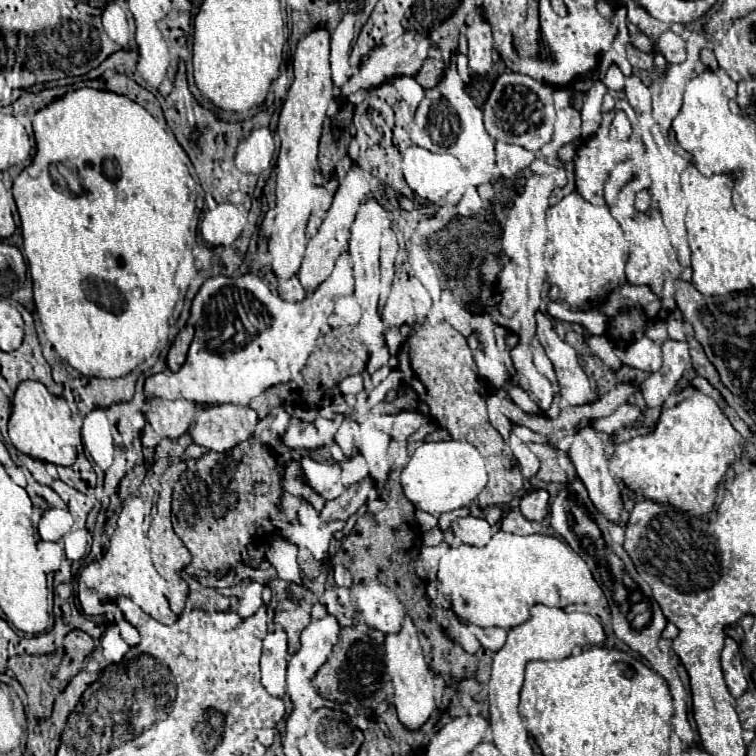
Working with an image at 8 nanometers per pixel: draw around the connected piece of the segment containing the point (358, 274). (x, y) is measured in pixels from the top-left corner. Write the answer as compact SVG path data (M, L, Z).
M367 199L361 203L361 207L357 207L357 215L355 221L351 225L351 245L349 245L349 255L351 255L351 263L353 263L353 279L355 279L355 289L353 289L353 297L357 299L357 303L361 305L361 321L359 321L359 335L367 341L367 345L371 349L377 347L379 339L385 333L385 323L381 321L379 313L377 313L377 303L379 303L380 295L380 269L379 269L379 251L381 251L381 235L385 229L391 227L391 219L389 213L375 203L373 199Z

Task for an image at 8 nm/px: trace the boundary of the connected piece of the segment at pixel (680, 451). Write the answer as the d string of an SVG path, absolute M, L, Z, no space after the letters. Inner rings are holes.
M699 391L675 407L667 407L649 435L615 445L611 465L637 497L707 515L713 509L713 493L727 469L743 451L743 437L731 427L719 407Z

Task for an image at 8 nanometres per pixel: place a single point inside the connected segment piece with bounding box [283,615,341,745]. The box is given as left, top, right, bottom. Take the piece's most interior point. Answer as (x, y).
(317, 641)

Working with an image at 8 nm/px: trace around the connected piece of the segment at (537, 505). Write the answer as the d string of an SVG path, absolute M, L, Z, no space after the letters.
M535 491L527 497L523 497L519 511L529 521L547 523L547 519L549 519L549 495L547 495L547 491Z

